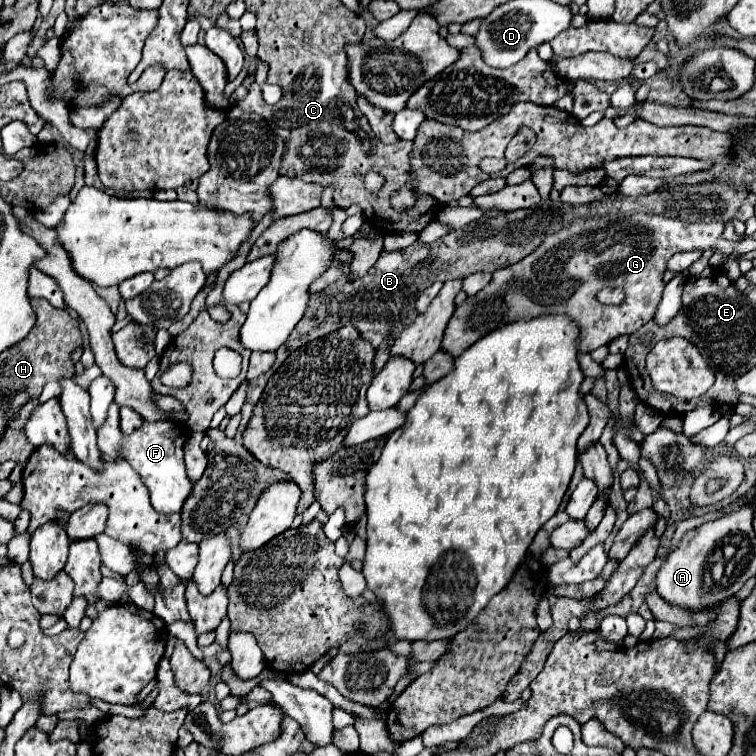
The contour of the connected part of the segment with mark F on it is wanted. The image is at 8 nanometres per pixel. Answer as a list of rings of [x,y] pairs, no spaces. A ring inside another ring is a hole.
[[[169,419],[145,423],[135,433],[127,435],[121,447],[123,459],[127,459],[131,467],[143,477],[143,483],[151,493],[151,505],[159,513],[181,513],[183,503],[193,491],[193,481],[189,481],[185,473],[183,445],[185,445],[187,431],[183,427],[185,425],[179,425]]]

